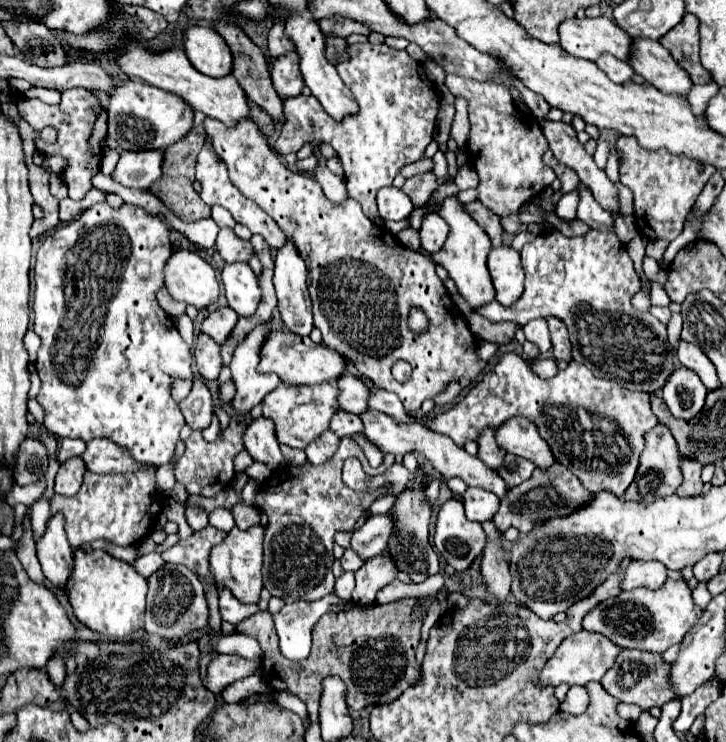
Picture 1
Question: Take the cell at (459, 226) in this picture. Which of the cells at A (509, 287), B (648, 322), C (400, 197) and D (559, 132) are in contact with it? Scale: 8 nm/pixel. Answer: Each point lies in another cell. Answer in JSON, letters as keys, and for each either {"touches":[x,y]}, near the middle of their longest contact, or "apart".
{"A":{"touches":[490,274]},"B":{"touches":[484,304]},"C":"apart","D":"apart"}

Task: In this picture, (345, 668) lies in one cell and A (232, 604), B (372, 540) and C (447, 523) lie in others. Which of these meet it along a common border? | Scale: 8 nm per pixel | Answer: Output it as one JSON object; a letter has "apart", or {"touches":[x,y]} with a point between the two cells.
{"A":{"touches":[245,617]},"B":"apart","C":"apart"}

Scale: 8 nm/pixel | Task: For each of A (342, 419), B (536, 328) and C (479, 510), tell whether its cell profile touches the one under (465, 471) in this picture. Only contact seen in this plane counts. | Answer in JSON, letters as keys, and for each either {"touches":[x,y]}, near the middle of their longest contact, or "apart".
{"A":{"touches":[362,423]},"B":"apart","C":{"touches":[486,489]}}

